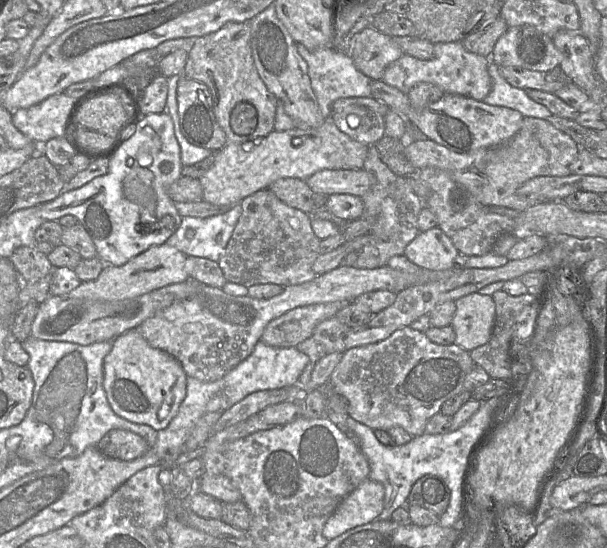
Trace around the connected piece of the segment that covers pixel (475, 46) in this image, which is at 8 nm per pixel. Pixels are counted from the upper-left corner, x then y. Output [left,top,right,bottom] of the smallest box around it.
[460,16,508,58]

